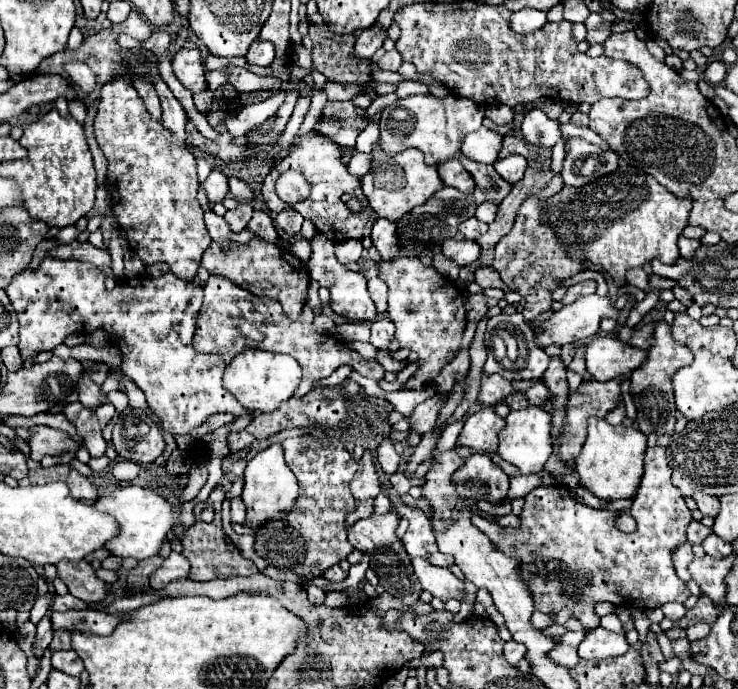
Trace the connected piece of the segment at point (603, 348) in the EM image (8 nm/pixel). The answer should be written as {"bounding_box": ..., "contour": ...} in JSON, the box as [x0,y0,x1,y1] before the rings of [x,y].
{"bounding_box":[584,335,646,381],"contour":[[[596,335],[584,347],[586,369],[596,381],[610,381],[632,373],[646,359],[646,351],[634,349],[608,335]]]}

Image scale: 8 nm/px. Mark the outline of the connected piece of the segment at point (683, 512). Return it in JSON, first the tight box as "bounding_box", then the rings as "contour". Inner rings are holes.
{"bounding_box":[472,445,692,629],"contour":[[[656,445],[646,449],[644,477],[630,507],[630,515],[638,523],[634,533],[622,533],[616,529],[614,521],[620,513],[592,509],[560,485],[536,487],[524,499],[520,527],[500,527],[498,523],[488,523],[480,515],[474,515],[472,521],[480,531],[492,537],[502,553],[522,561],[520,575],[530,589],[538,611],[558,613],[562,607],[570,607],[572,615],[586,629],[596,629],[600,617],[592,611],[592,605],[598,601],[616,603],[626,609],[656,609],[668,601],[684,603],[690,597],[686,583],[680,581],[674,571],[672,551],[686,541],[686,527],[692,521],[692,511],[686,509],[680,489],[672,483],[666,447]],[[532,551],[544,561],[562,561],[564,567],[560,575],[550,575],[548,579],[528,575],[528,553]]]}

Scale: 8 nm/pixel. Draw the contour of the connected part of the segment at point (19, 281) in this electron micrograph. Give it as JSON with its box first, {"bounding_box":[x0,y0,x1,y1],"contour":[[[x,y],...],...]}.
{"bounding_box":[4,255,254,435],"contour":[[[46,255],[38,269],[26,267],[22,273],[16,273],[10,285],[4,289],[10,297],[10,303],[16,311],[20,323],[20,355],[22,361],[36,357],[42,351],[52,351],[56,345],[64,343],[64,339],[78,331],[92,333],[100,327],[112,331],[112,341],[118,345],[122,353],[122,371],[128,375],[146,395],[148,407],[160,419],[160,425],[170,435],[190,435],[192,429],[200,427],[208,417],[216,413],[232,413],[234,417],[254,419],[234,395],[230,395],[222,385],[222,373],[226,371],[226,363],[218,355],[204,355],[194,351],[194,321],[196,313],[202,307],[202,287],[194,281],[184,281],[172,273],[162,277],[146,277],[146,279],[122,279],[112,293],[104,287],[106,273],[90,263],[82,263],[76,259],[58,259]]]}

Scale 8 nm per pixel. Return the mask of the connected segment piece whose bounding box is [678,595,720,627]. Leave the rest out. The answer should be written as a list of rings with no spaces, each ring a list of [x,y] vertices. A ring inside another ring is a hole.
[[[700,595],[698,603],[694,605],[694,609],[690,609],[690,611],[686,613],[686,617],[684,617],[682,621],[678,621],[678,623],[680,623],[680,627],[688,627],[688,621],[690,621],[692,617],[702,619],[702,621],[706,621],[706,623],[712,623],[712,621],[718,617],[718,613],[720,613],[718,609],[720,609],[720,607],[716,607],[708,597]]]

